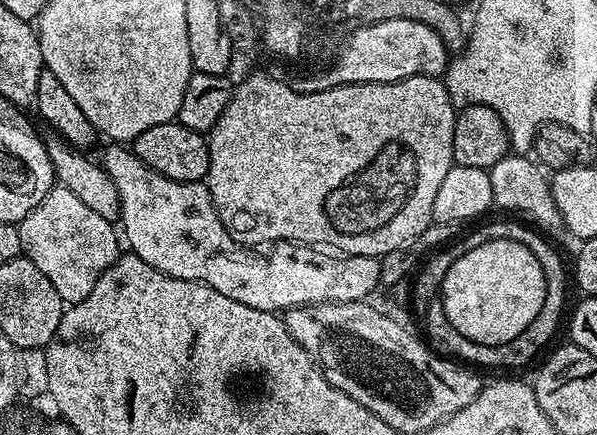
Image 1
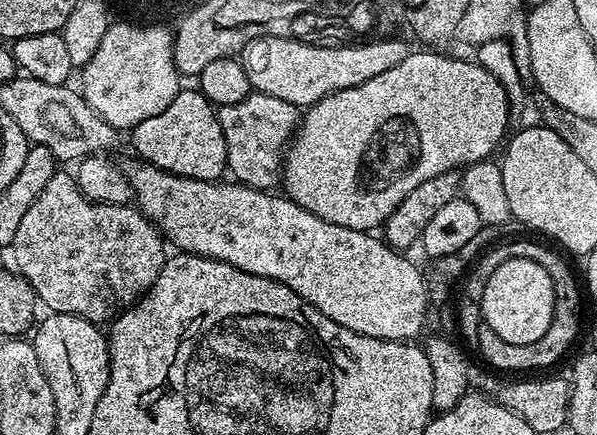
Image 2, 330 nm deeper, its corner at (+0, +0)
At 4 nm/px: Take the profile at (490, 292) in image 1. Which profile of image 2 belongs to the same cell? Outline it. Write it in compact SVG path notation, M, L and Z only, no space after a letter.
M513 256L492 269L488 279L484 281L484 292L480 296L480 312L484 315L484 323L488 324L499 338L512 343L532 343L542 338L546 330L550 330L555 297L552 273L538 266L538 262Z

